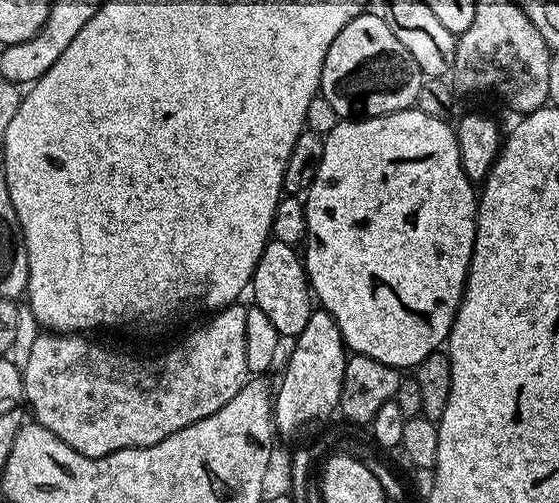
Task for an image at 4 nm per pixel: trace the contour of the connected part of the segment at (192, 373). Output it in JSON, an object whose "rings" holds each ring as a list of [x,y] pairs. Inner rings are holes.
{"rings":[[[227,305],[213,314],[211,321],[194,329],[179,345],[159,357],[133,357],[117,353],[98,341],[77,333],[39,332],[28,363],[22,369],[22,391],[25,404],[34,412],[33,420],[43,425],[56,439],[68,443],[80,455],[103,457],[121,449],[152,447],[168,435],[176,435],[184,427],[200,419],[208,419],[224,403],[228,403],[246,386],[248,374],[244,363],[244,319],[247,306]]]}

